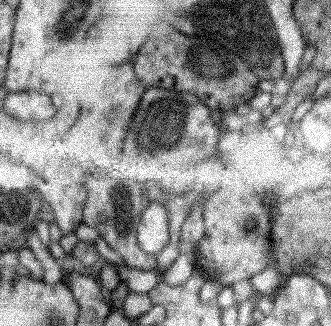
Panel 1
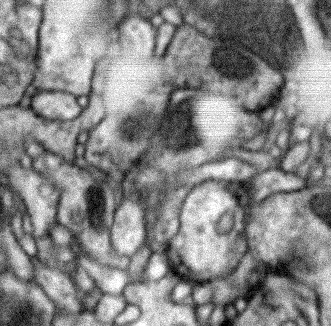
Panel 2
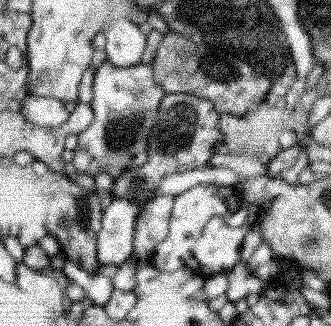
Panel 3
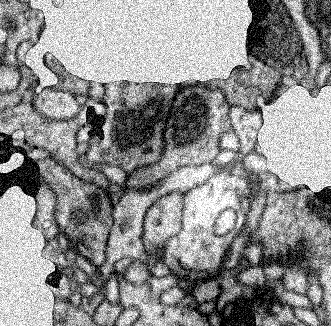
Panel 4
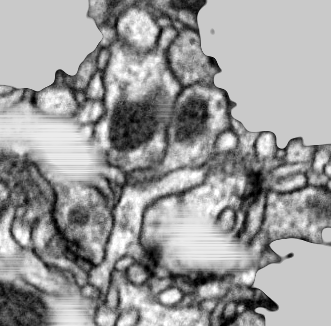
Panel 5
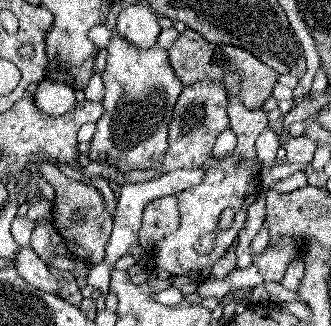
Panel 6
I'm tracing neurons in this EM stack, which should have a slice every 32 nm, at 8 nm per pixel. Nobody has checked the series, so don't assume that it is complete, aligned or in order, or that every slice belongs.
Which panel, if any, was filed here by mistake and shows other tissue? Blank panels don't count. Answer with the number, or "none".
none

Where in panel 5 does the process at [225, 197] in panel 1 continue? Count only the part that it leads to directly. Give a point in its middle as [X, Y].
[232, 185]

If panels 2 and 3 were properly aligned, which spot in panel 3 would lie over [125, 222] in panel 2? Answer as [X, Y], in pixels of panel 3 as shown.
[113, 228]

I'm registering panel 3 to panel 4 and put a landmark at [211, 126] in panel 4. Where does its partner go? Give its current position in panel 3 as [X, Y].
[199, 132]

